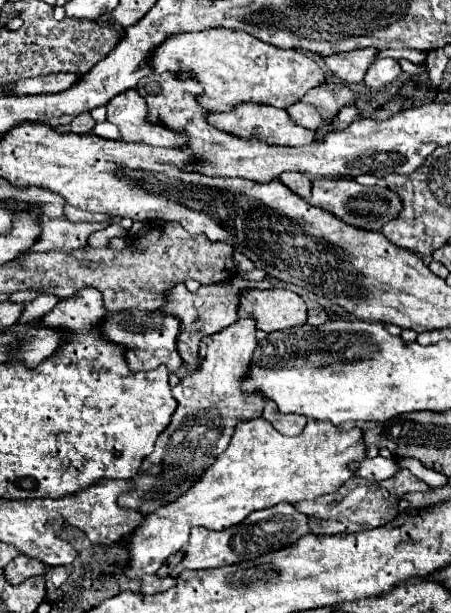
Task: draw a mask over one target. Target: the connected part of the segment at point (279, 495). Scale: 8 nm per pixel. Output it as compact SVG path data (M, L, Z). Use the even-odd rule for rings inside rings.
M265 418L241 422L233 432L231 446L219 462L207 468L199 482L175 502L149 514L147 520L129 536L131 570L127 570L127 576L143 578L145 574L155 574L171 554L187 544L193 526L225 530L239 524L259 508L271 508L279 502L297 504L301 500L337 492L339 486L355 476L351 464L363 462L365 458L367 446L363 444L361 428L341 430L329 420L311 420L301 434L285 436Z

